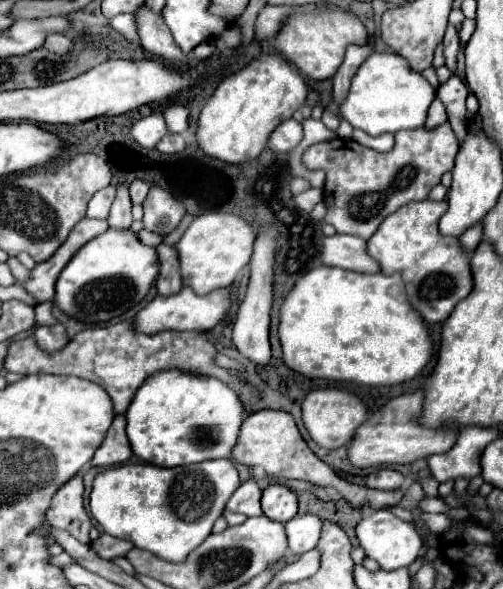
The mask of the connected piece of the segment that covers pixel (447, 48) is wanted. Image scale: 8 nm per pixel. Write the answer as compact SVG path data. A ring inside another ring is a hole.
M448 23L446 35L444 35L444 55L446 55L446 67L454 73L456 71L456 53L460 49L460 41L458 41L458 31L452 23Z

